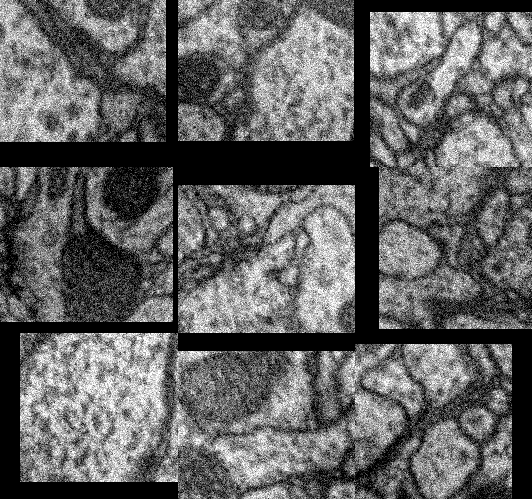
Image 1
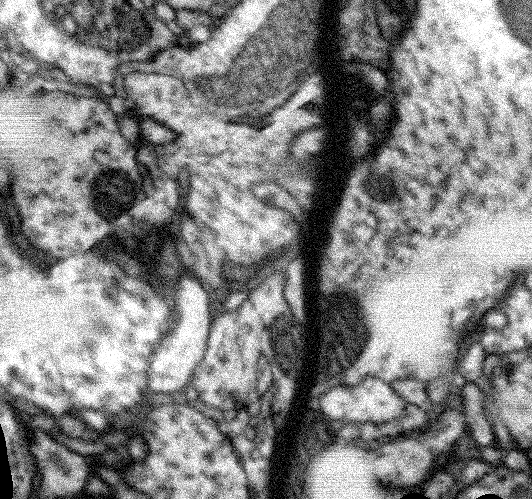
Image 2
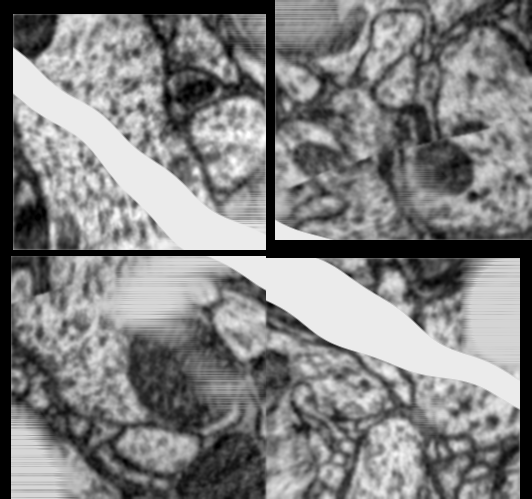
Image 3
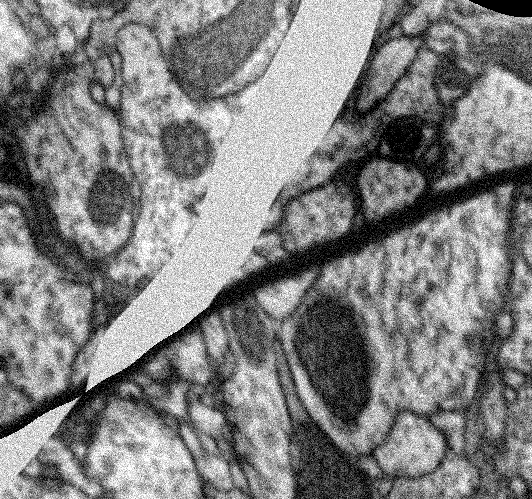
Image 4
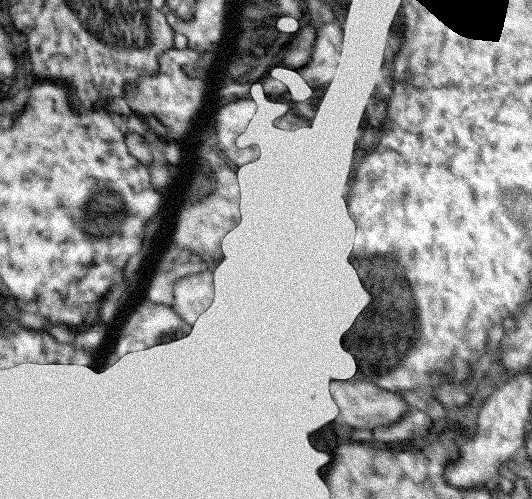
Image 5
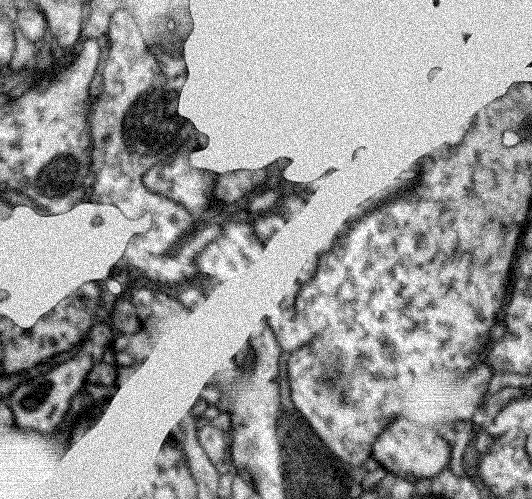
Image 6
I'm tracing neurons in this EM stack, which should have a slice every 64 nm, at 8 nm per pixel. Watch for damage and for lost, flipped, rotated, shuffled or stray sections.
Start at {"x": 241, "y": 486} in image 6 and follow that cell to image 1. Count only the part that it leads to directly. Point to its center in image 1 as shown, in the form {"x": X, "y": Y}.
{"x": 20, "y": 311}

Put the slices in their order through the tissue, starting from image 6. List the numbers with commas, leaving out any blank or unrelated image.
6, 1, 4, 2, 3, 5

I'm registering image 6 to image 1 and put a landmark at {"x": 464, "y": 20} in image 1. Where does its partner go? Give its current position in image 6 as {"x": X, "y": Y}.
{"x": 95, "y": 315}

